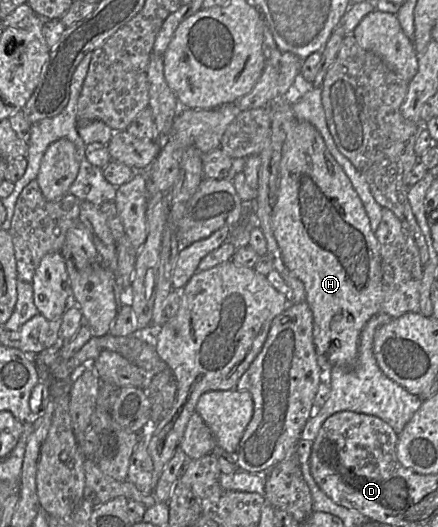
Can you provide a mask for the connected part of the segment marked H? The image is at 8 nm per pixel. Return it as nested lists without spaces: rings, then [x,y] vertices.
[[[295,120],[288,131],[281,150],[279,166],[279,186],[275,205],[272,208],[272,231],[282,255],[285,266],[293,276],[299,279],[306,292],[306,303],[309,305],[313,316],[313,342],[315,345],[318,365],[322,368],[332,366],[345,366],[354,363],[357,353],[359,337],[365,324],[380,312],[382,302],[382,268],[379,244],[370,227],[370,221],[364,205],[355,191],[350,179],[343,168],[328,151],[319,131],[309,122]]]

